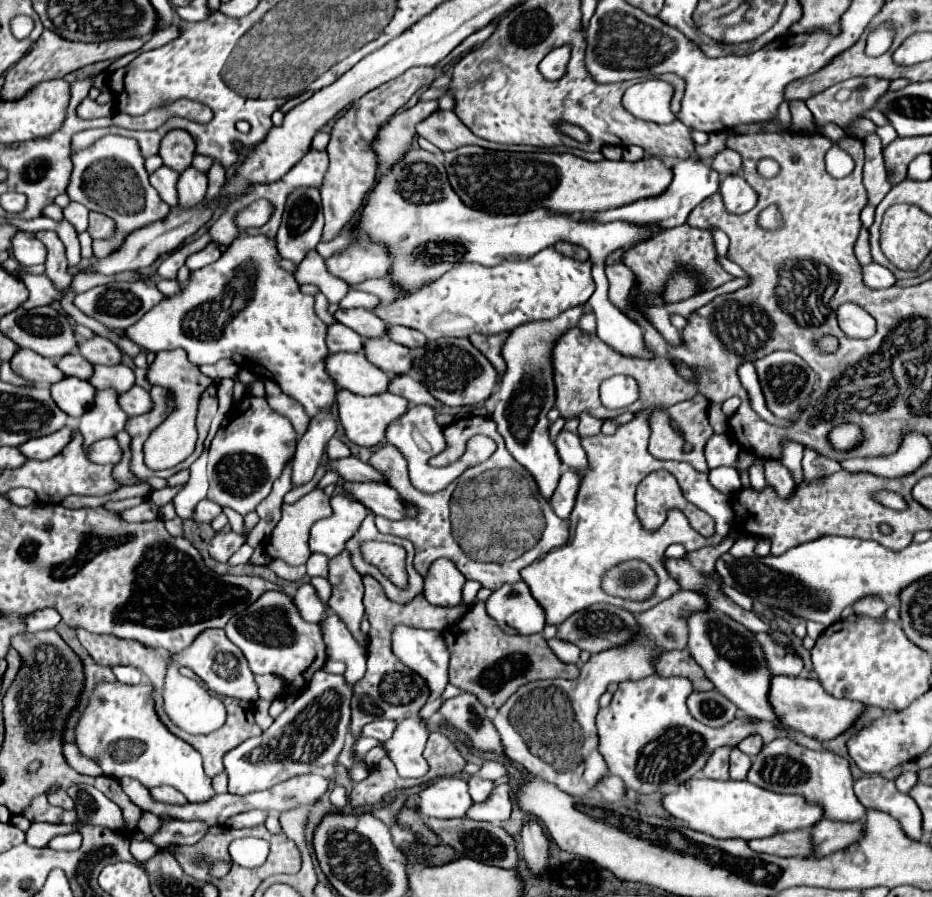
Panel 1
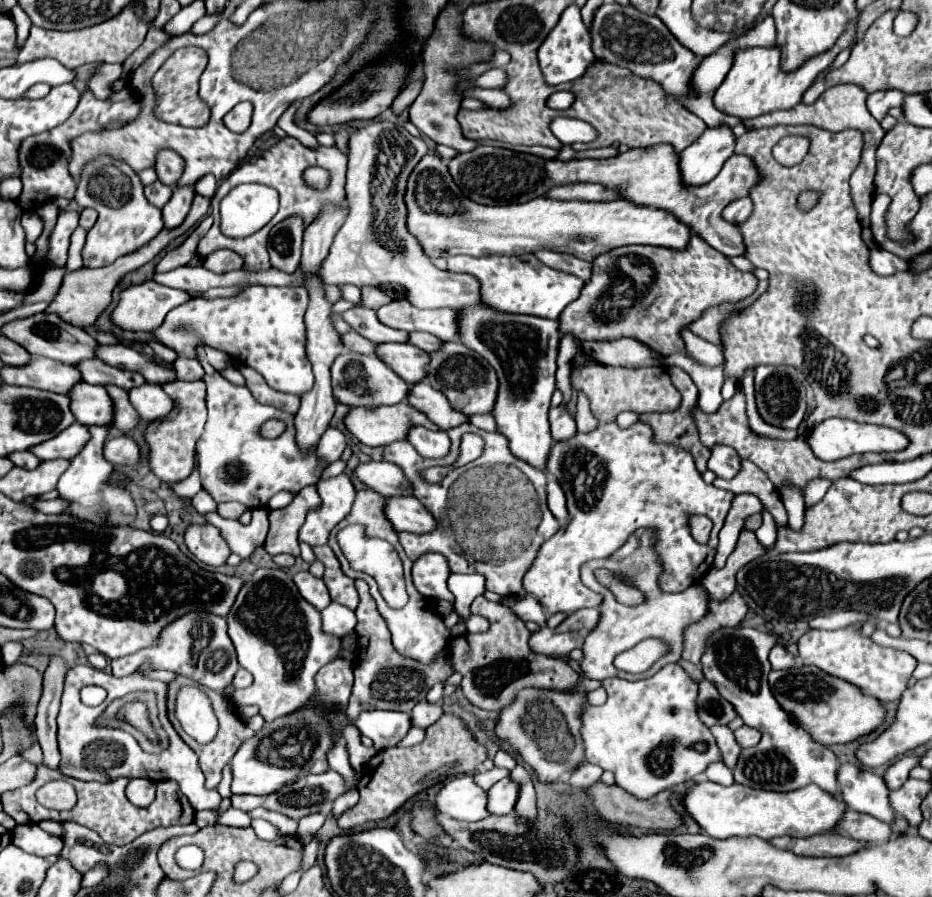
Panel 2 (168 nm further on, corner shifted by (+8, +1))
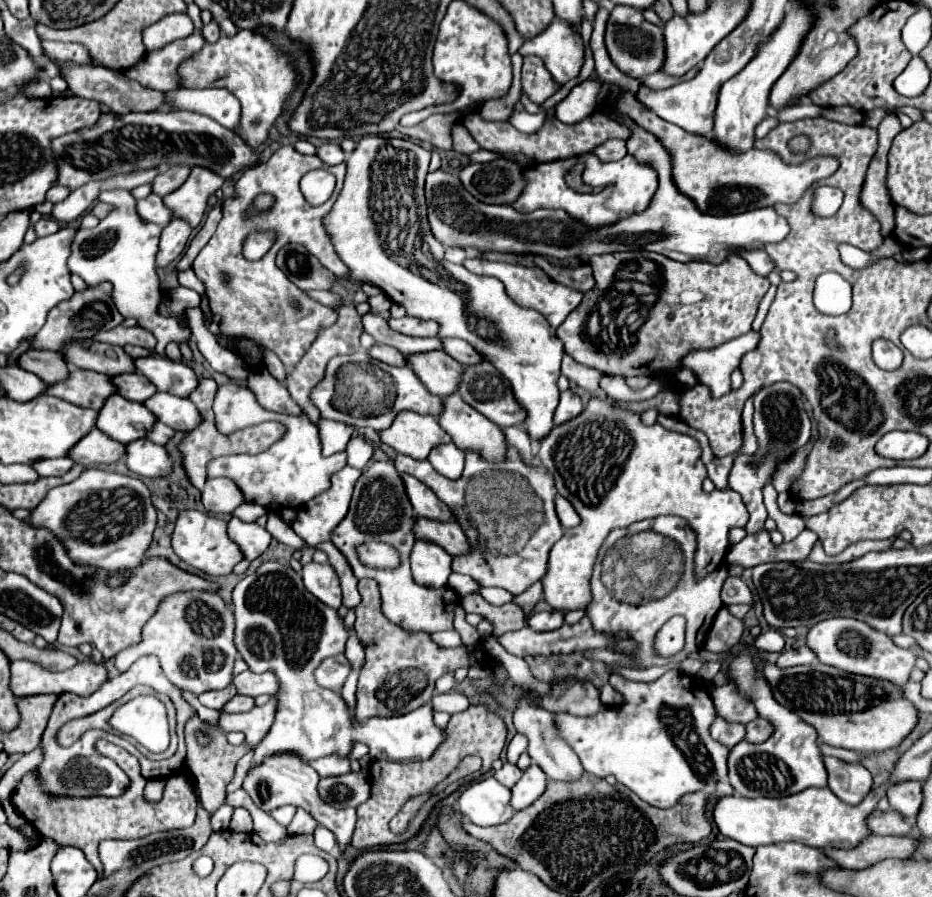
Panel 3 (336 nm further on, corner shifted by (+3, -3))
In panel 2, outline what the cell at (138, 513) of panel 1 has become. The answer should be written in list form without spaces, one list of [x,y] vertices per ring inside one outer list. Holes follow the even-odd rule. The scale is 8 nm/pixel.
[[[259,507],[253,511],[253,519],[249,525],[243,525],[239,521],[231,521],[231,519],[223,519],[219,513],[209,513],[207,521],[223,533],[223,539],[227,541],[227,545],[233,553],[247,559],[255,551],[255,547],[265,543],[265,537],[269,531],[267,515],[269,515],[269,511],[265,507]]]

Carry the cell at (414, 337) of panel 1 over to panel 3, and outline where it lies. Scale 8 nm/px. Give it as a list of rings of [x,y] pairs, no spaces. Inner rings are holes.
[[[442,337],[440,341],[442,341],[442,349],[462,365],[472,365],[472,361],[482,361],[482,357],[466,341],[452,339],[452,337]]]

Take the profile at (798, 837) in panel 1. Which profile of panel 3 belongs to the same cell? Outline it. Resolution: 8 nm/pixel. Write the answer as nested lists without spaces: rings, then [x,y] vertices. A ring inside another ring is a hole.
[[[868,835],[860,845],[852,847],[852,849],[824,847],[822,851],[832,861],[836,861],[838,867],[864,869],[864,867],[884,861],[888,857],[908,859],[914,855],[914,847],[916,847],[914,837],[880,837],[880,835],[870,837]]]

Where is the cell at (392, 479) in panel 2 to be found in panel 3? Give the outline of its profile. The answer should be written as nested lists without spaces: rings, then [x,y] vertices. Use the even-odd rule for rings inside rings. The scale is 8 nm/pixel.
[[[402,473],[400,475],[406,487],[406,495],[414,507],[414,513],[420,517],[432,517],[438,521],[452,519],[452,513],[448,513],[448,507],[434,495],[432,489],[428,489],[424,483],[420,483],[416,477]]]

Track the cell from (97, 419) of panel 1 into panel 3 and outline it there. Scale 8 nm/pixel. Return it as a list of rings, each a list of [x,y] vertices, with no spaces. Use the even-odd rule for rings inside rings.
[[[84,469],[80,477],[74,479],[72,483],[50,489],[42,505],[38,505],[32,511],[30,523],[36,527],[48,527],[52,529],[52,533],[56,533],[56,537],[64,537],[68,555],[72,555],[76,563],[106,569],[110,573],[110,585],[120,585],[128,571],[134,569],[146,555],[146,549],[152,541],[152,533],[156,527],[156,509],[150,501],[148,487],[138,477],[128,477],[106,469]]]

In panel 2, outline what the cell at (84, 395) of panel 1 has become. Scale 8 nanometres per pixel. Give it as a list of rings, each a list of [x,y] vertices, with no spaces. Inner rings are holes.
[[[77,383],[71,393],[71,411],[81,425],[111,425],[113,423],[113,401],[107,389],[101,385]]]

